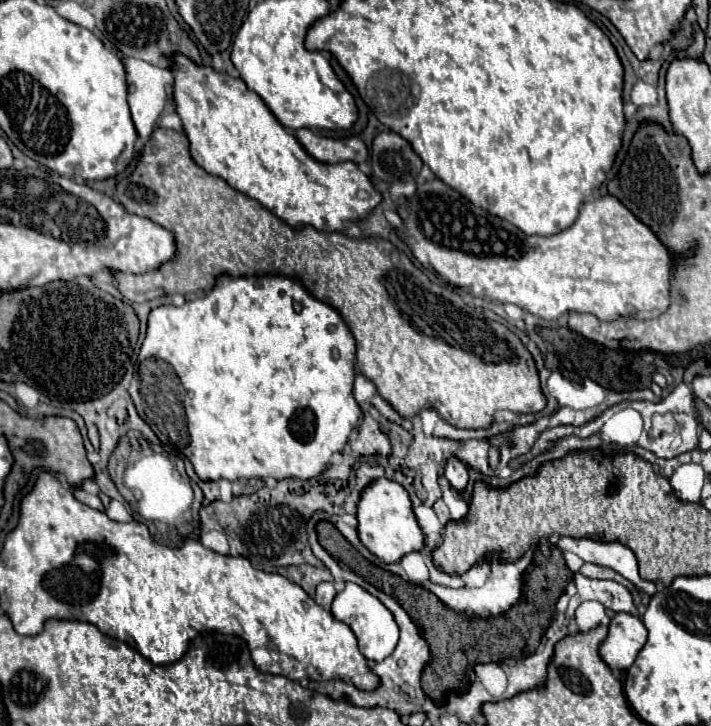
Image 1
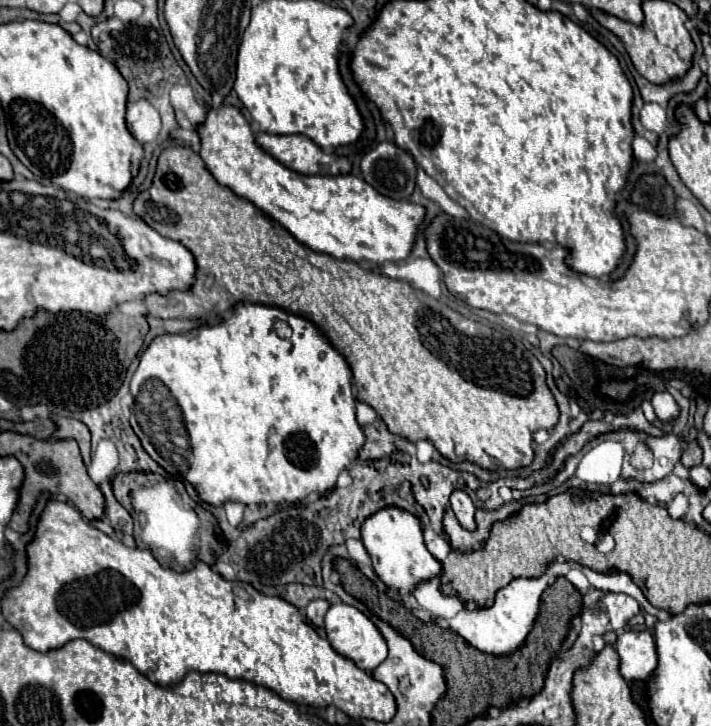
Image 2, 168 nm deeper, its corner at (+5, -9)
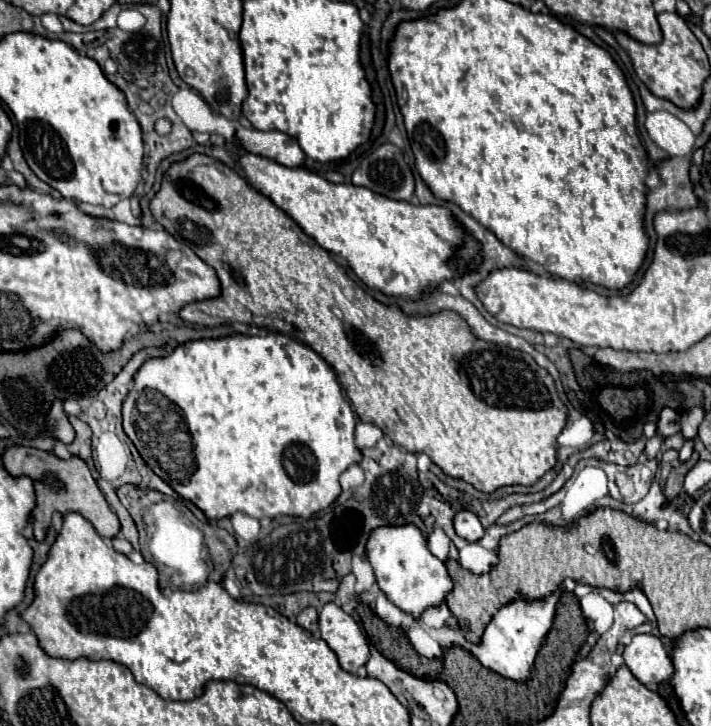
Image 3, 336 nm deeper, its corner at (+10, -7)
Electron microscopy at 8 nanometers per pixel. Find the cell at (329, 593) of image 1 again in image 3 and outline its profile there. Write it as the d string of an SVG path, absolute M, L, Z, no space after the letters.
M305 607L305 611L301 611L297 615L297 623L307 629L309 633L317 635L319 633L319 623L317 623L317 609L315 607Z

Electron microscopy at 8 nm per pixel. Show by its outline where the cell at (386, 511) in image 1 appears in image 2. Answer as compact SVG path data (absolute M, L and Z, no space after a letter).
M380 509L374 517L368 517L362 525L362 543L372 559L376 575L394 589L414 591L416 585L430 581L442 573L442 565L426 549L422 527L418 517L412 513L402 513L402 509Z

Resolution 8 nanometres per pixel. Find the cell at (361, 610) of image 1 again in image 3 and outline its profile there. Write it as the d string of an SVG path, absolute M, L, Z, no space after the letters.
M327 603L319 613L319 631L321 639L335 651L339 665L357 673L361 665L369 659L369 643L357 625L357 621L345 613L337 603Z

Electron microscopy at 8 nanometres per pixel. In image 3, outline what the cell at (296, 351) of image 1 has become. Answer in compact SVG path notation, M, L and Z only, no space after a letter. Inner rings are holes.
M269 331L267 335L233 333L233 335L217 337L217 339L193 339L193 341L187 341L183 345L175 347L171 355L147 359L139 367L137 377L133 379L133 387L123 403L123 411L125 411L125 415L129 415L129 421L133 425L133 431L129 431L129 439L135 443L143 461L163 481L167 481L183 499L189 499L199 509L203 509L209 519L223 519L223 517L233 515L235 511L247 513L255 519L259 519L263 515L277 517L277 515L293 515L293 513L297 517L311 517L313 513L327 509L339 497L339 493L341 493L339 475L349 465L361 461L361 451L355 445L355 437L353 437L355 413L353 413L351 405L347 403L347 399L343 397L343 391L341 391L335 371L311 347L307 347L293 335L283 335L277 331ZM157 391L161 395L165 395L167 399L157 399Z

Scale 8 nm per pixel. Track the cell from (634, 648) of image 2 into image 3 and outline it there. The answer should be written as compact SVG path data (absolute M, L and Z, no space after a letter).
M635 635L633 641L625 645L623 659L633 677L649 689L673 675L673 663L657 635Z

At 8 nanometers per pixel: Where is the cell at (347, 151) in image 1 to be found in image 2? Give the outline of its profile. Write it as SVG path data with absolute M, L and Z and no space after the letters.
M256 133L256 143L284 167L302 175L348 175L350 163L344 157L326 155L314 141L302 135Z

